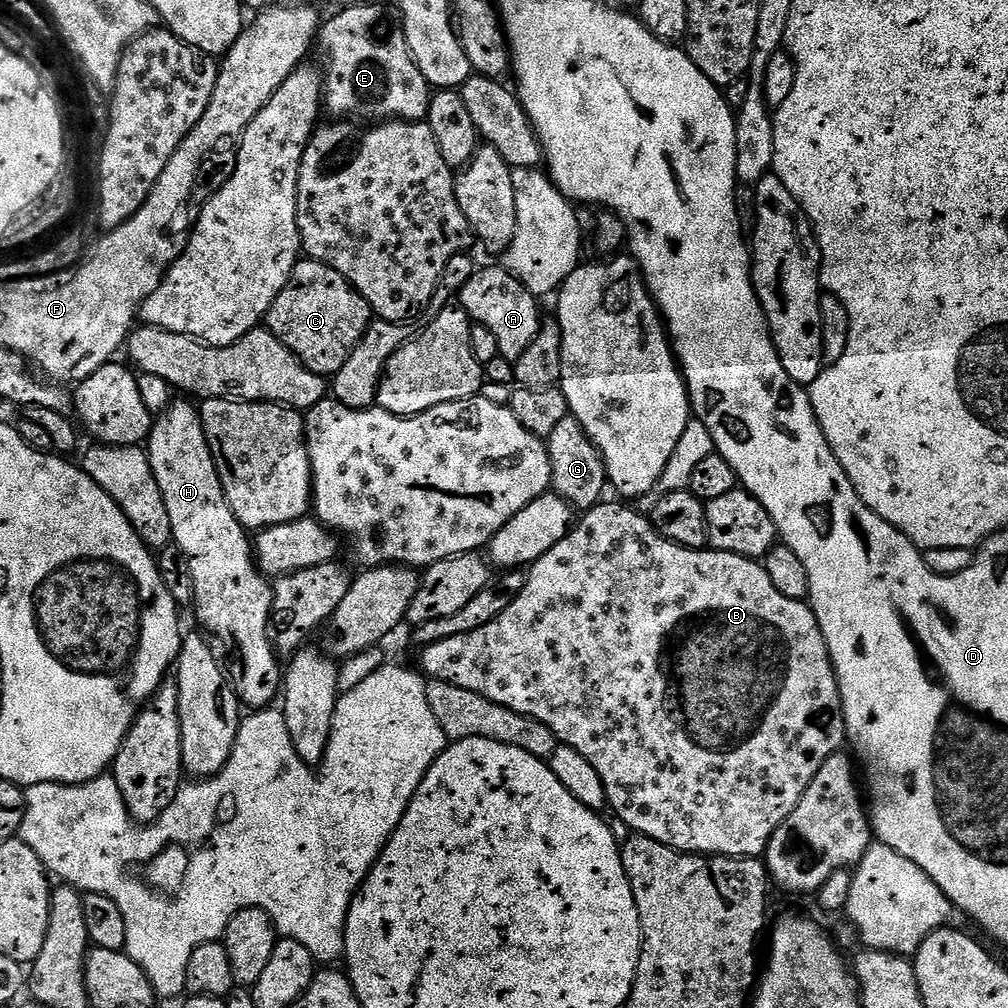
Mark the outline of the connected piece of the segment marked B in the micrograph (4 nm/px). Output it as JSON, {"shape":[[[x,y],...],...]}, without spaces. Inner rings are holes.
{"shape":[[[601,502],[596,507],[587,509],[581,515],[584,517],[581,520],[579,517],[575,521],[574,527],[566,534],[566,538],[562,538],[562,542],[558,542],[558,546],[554,546],[554,550],[546,550],[546,554],[542,554],[542,558],[538,558],[530,565],[526,572],[528,581],[526,586],[522,586],[522,594],[518,594],[518,598],[514,598],[514,602],[510,606],[506,606],[506,610],[502,610],[502,614],[498,614],[498,618],[494,618],[494,622],[486,622],[486,626],[473,632],[463,632],[446,640],[440,640],[438,643],[427,645],[421,651],[424,653],[420,656],[421,666],[419,665],[419,667],[428,680],[441,680],[442,682],[450,682],[454,686],[462,686],[462,690],[482,694],[482,698],[486,698],[498,706],[506,706],[518,714],[529,716],[546,725],[556,735],[560,744],[578,750],[578,754],[582,754],[582,758],[586,758],[586,762],[590,762],[590,766],[594,766],[594,770],[598,770],[598,778],[602,778],[602,786],[606,790],[607,807],[613,808],[617,818],[626,827],[632,828],[628,830],[633,833],[649,836],[654,842],[664,844],[667,848],[673,848],[676,852],[687,852],[698,856],[763,857],[768,850],[768,843],[774,830],[778,830],[778,826],[782,826],[782,822],[786,822],[786,818],[790,818],[790,814],[794,814],[798,802],[802,802],[802,794],[806,794],[810,782],[814,782],[814,774],[818,774],[818,770],[822,770],[824,763],[832,756],[837,755],[846,744],[844,711],[840,705],[836,671],[828,653],[826,638],[822,638],[822,630],[818,626],[816,615],[813,614],[811,607],[805,601],[786,598],[782,594],[778,594],[778,589],[774,587],[774,582],[770,582],[770,574],[766,574],[764,565],[760,560],[751,560],[745,556],[729,552],[684,548],[680,544],[675,544],[673,540],[665,540],[656,531],[651,519],[645,513],[643,516],[642,513],[635,512],[632,506],[625,506],[623,503],[620,503],[621,505],[608,503]]]}

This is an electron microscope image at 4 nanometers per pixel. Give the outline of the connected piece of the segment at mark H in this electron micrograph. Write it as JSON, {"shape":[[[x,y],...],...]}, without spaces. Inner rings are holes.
{"shape":[[[173,399],[164,409],[152,425],[152,432],[146,441],[146,453],[158,489],[161,490],[162,502],[166,504],[166,511],[170,516],[175,547],[182,550],[190,566],[190,578],[194,578],[194,609],[196,608],[196,616],[200,619],[199,627],[219,645],[222,652],[224,647],[228,679],[232,681],[232,688],[241,705],[248,710],[269,707],[275,701],[272,699],[275,696],[277,699],[282,692],[282,662],[270,635],[272,584],[269,577],[256,565],[254,544],[249,533],[238,522],[234,510],[230,510],[226,502],[216,463],[206,442],[204,421],[200,418],[199,407],[191,399]]]}

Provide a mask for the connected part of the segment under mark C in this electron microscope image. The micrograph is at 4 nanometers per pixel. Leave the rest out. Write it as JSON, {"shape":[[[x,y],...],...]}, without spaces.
{"shape":[[[304,258],[297,263],[289,284],[274,298],[266,327],[311,372],[331,378],[346,366],[346,358],[354,354],[354,346],[358,346],[373,319],[374,313],[366,298],[353,290],[342,274],[322,262]]]}

